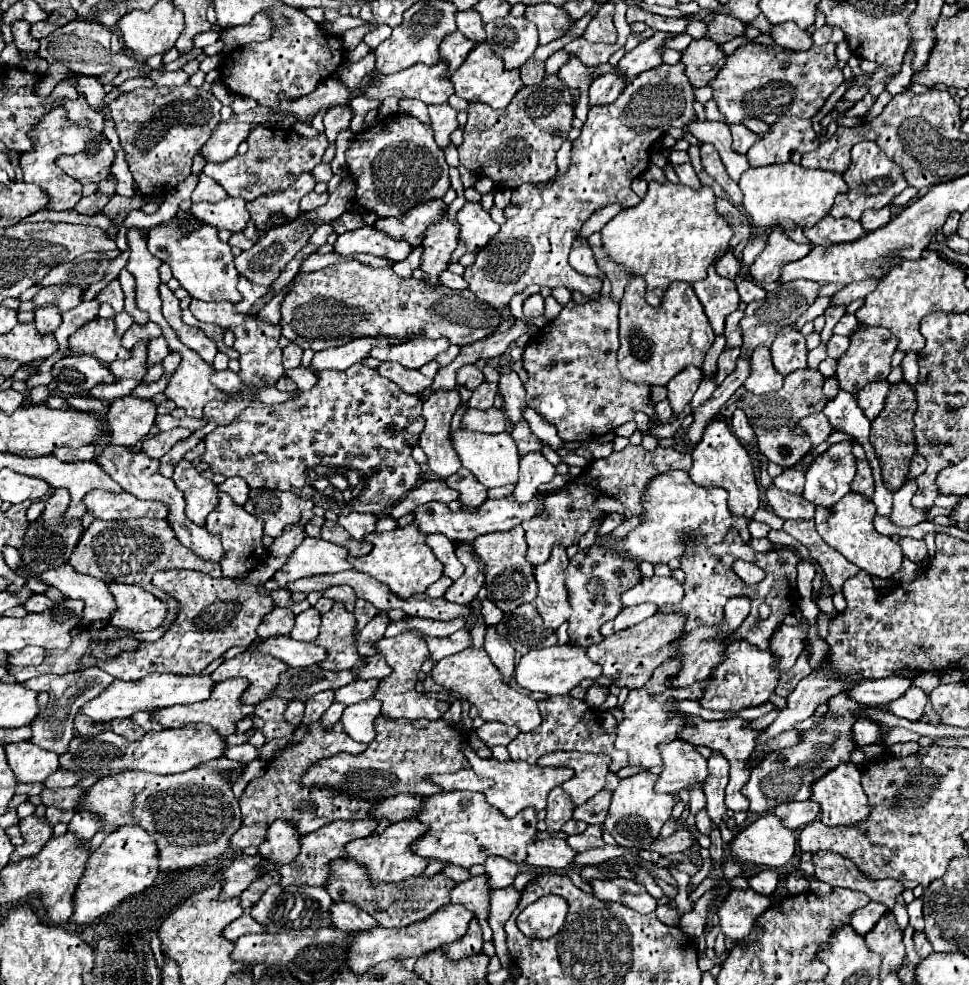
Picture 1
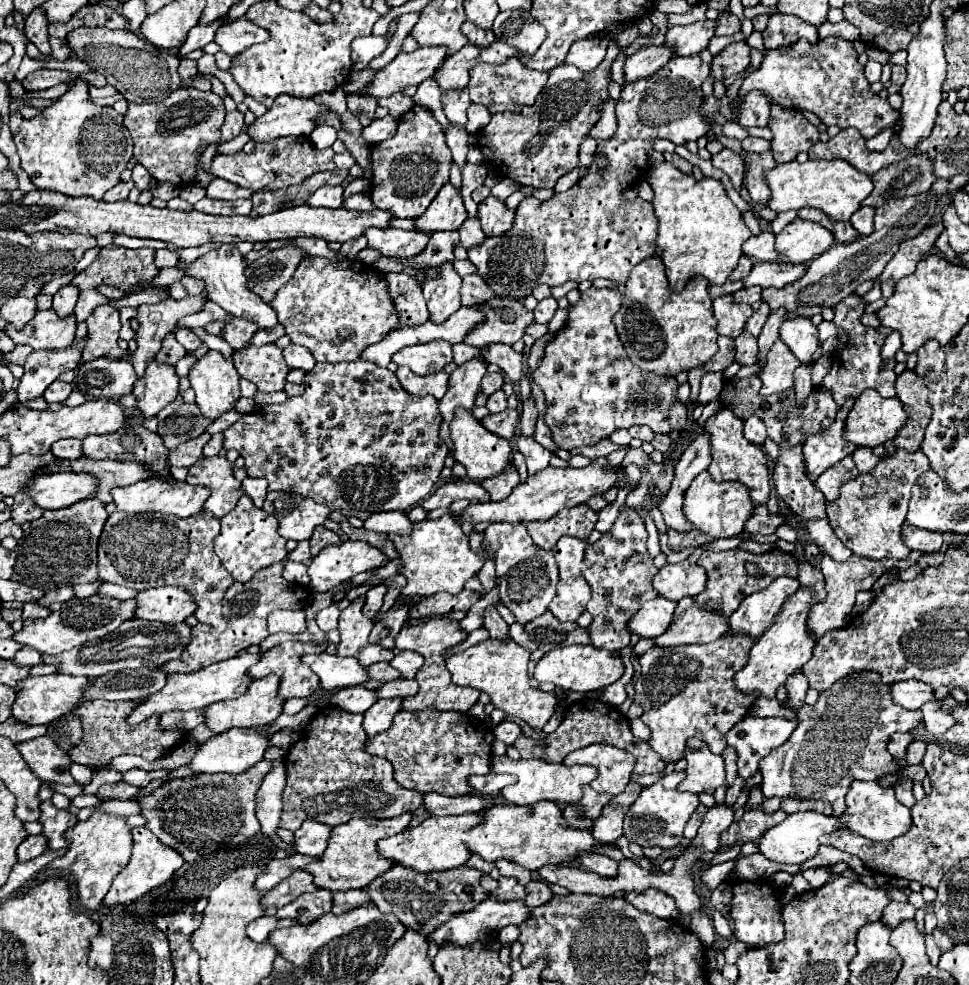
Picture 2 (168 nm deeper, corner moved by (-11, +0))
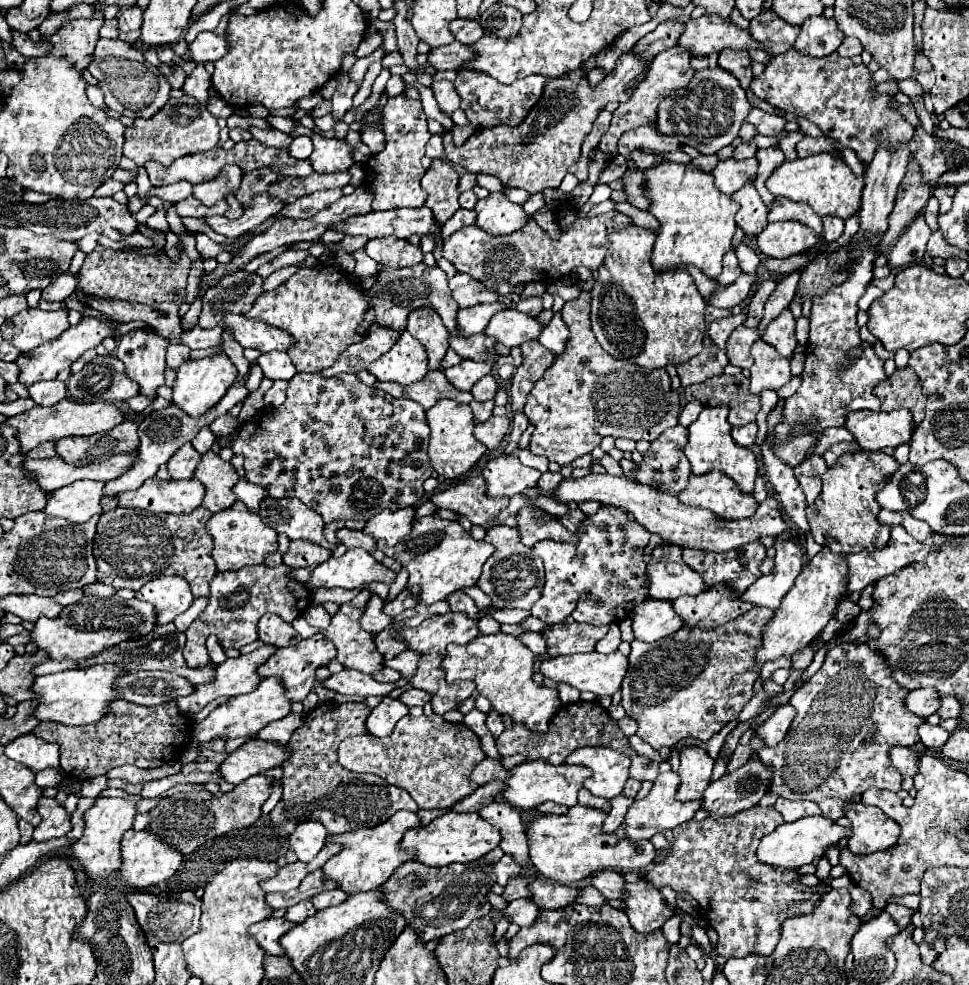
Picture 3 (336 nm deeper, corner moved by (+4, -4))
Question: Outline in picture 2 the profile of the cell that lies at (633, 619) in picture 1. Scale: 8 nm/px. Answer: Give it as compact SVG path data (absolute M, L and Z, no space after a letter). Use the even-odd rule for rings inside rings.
M664 597L646 601L642 609L632 615L632 621L628 621L628 631L638 637L662 635L672 621L674 609L676 609L676 603Z

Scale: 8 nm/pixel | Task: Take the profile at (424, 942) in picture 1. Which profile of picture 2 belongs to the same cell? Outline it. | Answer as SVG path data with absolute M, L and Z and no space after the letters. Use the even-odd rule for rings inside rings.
M484 899L482 905L476 905L476 909L470 909L470 913L454 913L448 923L434 929L430 935L426 935L426 939L436 941L436 945L472 945L480 933L498 931L510 923L520 925L528 915L530 909L524 905L524 901L500 903L494 899Z

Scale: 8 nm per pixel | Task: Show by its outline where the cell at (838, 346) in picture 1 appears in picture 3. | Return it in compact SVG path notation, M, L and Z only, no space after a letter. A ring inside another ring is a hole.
M755 341L751 347L751 355L755 359L751 367L751 393L761 393L763 389L779 389L789 383L789 359L781 357L777 349L767 345L765 341Z

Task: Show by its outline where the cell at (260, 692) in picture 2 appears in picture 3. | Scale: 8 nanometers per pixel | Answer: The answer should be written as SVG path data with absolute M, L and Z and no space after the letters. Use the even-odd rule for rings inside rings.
M267 677L259 683L259 687L253 691L253 693L247 693L247 695L239 695L235 699L231 699L229 703L217 707L215 711L209 713L207 719L203 719L193 735L197 741L211 741L215 737L249 737L249 735L255 735L259 733L265 725L269 725L271 721L277 721L277 719L283 719L291 713L291 705L293 701L285 697L285 687L281 685L281 679L279 677Z

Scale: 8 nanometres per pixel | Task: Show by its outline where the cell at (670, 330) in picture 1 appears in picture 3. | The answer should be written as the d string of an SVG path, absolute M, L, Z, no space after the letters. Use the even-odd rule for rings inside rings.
M627 225L623 229L609 231L609 253L605 255L605 265L601 265L599 277L591 289L591 325L599 345L611 353L615 359L627 359L645 369L661 369L669 363L679 365L701 353L701 339L705 337L705 299L697 291L693 277L685 269L655 271L651 267L651 249L655 243L655 233L637 225Z

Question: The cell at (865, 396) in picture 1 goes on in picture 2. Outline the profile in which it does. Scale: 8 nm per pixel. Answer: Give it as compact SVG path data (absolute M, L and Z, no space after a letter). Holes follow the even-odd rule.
M868 389L856 399L852 411L846 417L844 439L858 447L876 447L892 439L906 419L908 415L898 397L886 399L874 389Z

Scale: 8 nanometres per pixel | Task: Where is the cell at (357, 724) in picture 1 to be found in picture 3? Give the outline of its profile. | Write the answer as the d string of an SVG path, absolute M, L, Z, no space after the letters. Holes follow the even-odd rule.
M385 697L369 715L367 719L367 731L375 737L387 737L393 733L393 727L399 719L403 719L409 713L409 707L401 703L399 699Z

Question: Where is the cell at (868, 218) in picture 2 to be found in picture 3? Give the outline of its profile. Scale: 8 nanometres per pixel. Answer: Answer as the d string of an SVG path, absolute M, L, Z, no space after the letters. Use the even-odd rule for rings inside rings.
M823 217L823 233L821 239L823 241L835 241L843 235L843 227L845 223L839 221L837 217Z

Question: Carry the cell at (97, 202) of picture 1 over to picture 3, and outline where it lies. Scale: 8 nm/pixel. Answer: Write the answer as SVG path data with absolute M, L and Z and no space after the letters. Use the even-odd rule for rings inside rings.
M109 179L109 181L105 181L97 191L95 191L95 195L97 197L113 197L117 191L121 191L125 185L123 183L119 183L119 181L115 181L115 179Z

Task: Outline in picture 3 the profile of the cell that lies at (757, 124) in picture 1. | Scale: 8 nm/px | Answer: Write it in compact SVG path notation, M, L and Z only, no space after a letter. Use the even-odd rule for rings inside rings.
M707 67L695 71L693 81L689 81L689 89L681 89L681 93L673 93L673 97L665 97L661 101L661 105L657 107L655 129L661 135L675 137L679 143L695 147L701 155L711 155L735 141L749 109L751 103L747 101L737 77L721 67Z

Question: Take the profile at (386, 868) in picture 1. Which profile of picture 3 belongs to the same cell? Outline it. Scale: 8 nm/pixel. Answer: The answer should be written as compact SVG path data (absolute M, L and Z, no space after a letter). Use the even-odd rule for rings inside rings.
M447 811L445 815L433 819L431 825L411 829L405 833L401 847L405 849L417 849L417 861L431 865L431 867L443 867L449 863L469 863L475 861L489 851L493 851L501 841L501 833L497 827L489 825L485 819L479 817L479 813L455 813Z

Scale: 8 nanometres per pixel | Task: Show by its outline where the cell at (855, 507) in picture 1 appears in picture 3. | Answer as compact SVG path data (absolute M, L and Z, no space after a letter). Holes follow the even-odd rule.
M857 451L841 455L839 461L823 473L821 495L807 507L807 519L815 541L829 547L833 553L883 549L889 541L889 527L881 527L877 519L881 507L877 505L875 495L897 467L899 463L895 457L889 457L883 451Z

